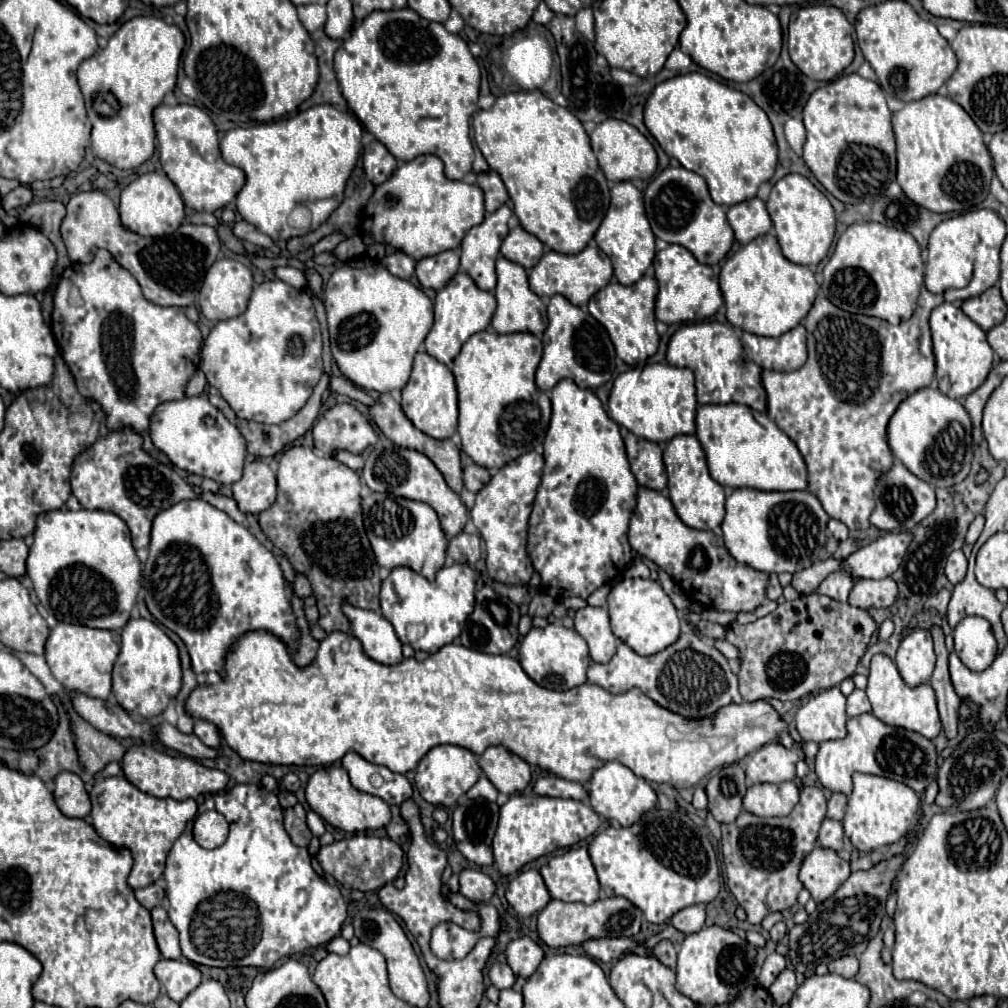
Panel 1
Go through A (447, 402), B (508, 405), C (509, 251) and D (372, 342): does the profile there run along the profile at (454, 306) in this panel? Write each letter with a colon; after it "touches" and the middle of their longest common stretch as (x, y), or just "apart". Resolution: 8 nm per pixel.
A: touches (436, 359)
B: touches (464, 343)
C: apart
D: touches (431, 326)

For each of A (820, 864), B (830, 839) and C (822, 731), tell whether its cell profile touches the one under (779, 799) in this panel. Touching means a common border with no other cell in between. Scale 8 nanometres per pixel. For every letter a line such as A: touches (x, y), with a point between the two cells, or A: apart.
A: apart
B: apart
C: apart

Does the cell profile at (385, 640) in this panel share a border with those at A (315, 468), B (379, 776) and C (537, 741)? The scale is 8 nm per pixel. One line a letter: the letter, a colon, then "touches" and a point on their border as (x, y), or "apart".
A: touches (354, 606)
B: apart
C: touches (370, 657)

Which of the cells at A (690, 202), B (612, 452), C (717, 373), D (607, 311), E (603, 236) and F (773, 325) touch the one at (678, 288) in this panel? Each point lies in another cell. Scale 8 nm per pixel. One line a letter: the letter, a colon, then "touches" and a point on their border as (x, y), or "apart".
A: touches (691, 253)
B: apart
C: touches (696, 321)
D: touches (656, 295)
E: touches (653, 260)
F: touches (721, 290)

